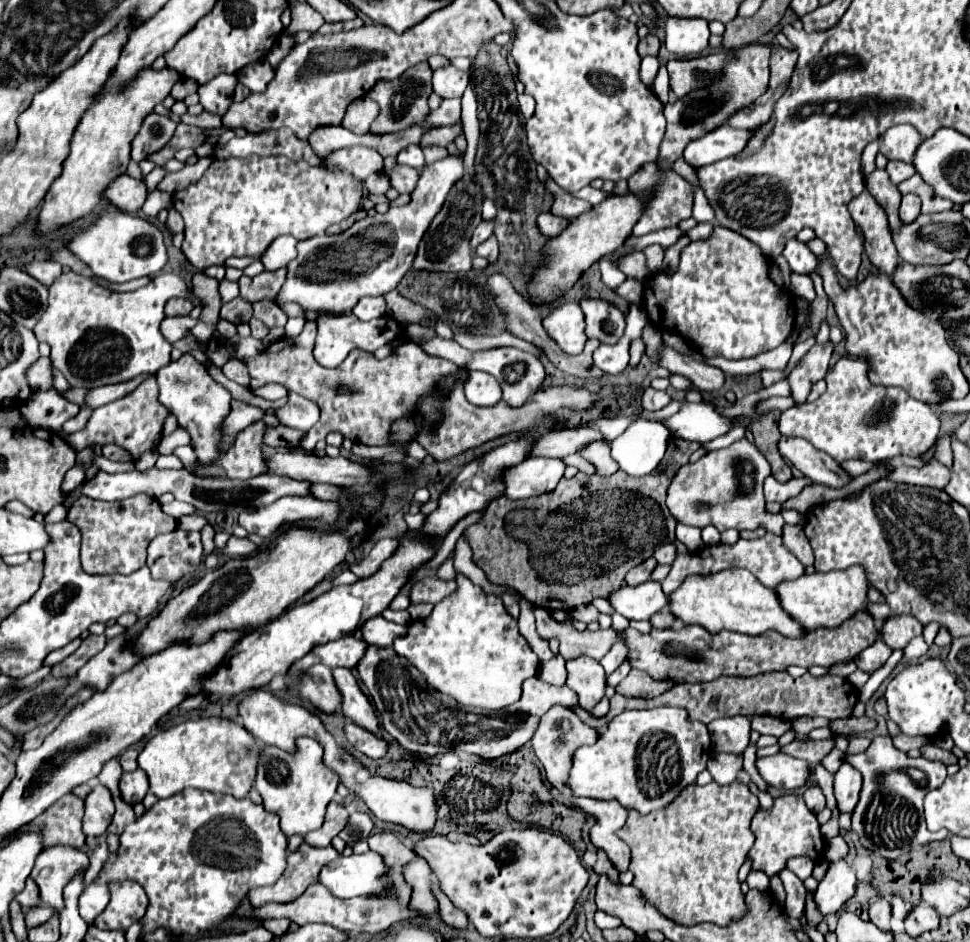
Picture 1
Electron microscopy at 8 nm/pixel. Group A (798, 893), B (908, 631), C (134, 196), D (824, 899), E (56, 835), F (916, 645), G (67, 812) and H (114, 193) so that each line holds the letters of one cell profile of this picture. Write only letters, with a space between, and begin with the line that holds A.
A
B
C H
D
E G
F

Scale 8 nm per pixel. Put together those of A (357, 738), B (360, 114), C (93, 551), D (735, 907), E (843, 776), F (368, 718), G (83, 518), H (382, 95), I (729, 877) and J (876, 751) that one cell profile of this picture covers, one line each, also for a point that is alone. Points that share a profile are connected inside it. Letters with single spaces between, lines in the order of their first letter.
A
B
C G
D I
E
F
H
J

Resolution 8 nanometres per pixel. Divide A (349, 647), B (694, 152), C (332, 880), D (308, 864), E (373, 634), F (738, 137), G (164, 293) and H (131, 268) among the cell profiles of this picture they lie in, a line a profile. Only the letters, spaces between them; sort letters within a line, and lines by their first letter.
A
B F
C
D
E
G
H

